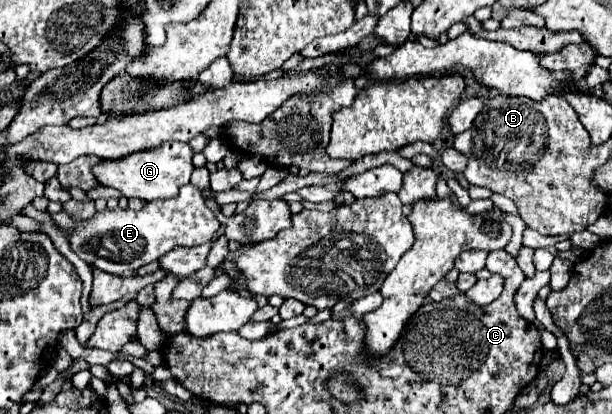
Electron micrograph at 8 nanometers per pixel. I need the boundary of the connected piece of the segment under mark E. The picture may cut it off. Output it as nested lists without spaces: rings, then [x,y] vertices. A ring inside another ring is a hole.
[[[182,185],[176,197],[156,199],[146,203],[140,211],[132,209],[104,209],[96,211],[94,217],[84,221],[74,221],[66,211],[48,213],[52,221],[62,229],[70,231],[68,243],[70,249],[86,261],[90,267],[100,271],[122,275],[124,271],[136,271],[146,263],[156,261],[166,251],[184,245],[194,247],[202,243],[210,243],[220,229],[216,215],[204,205],[204,197],[196,187]]]

